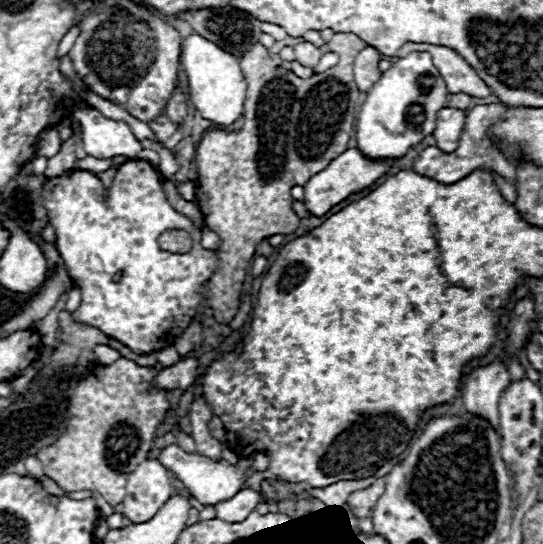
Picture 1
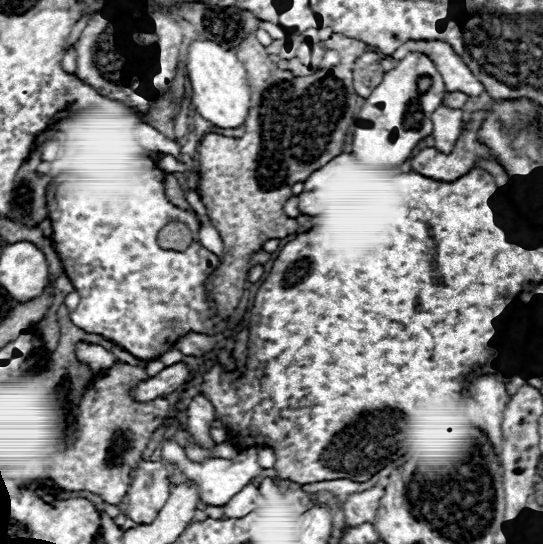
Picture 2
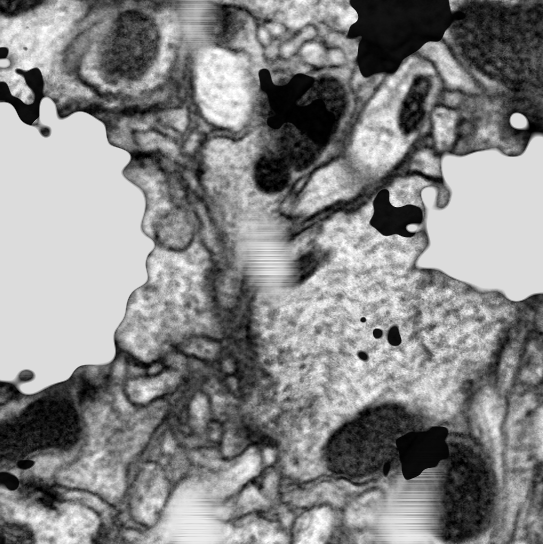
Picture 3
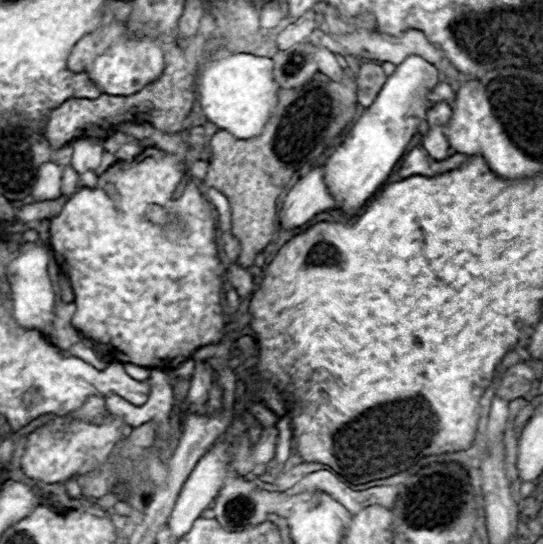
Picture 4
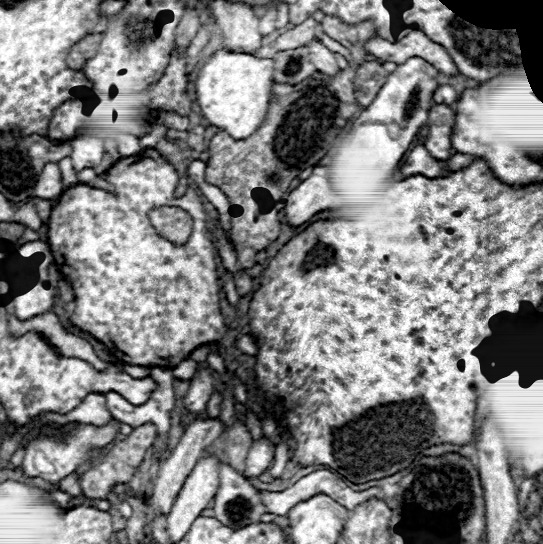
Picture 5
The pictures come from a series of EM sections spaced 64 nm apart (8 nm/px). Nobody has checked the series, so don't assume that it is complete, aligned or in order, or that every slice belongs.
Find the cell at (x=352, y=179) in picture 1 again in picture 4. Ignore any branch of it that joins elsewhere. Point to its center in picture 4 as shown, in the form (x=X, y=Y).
(x=308, y=198)

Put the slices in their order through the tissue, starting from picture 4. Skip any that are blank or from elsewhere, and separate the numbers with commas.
4, 5, 3, 2, 1

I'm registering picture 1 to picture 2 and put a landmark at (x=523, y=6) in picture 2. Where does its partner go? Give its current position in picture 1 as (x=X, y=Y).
(x=523, y=6)

